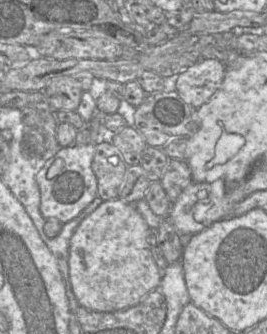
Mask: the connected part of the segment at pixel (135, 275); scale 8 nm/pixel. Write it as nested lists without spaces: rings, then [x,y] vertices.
[[[120,199],[103,201],[75,229],[69,245],[69,277],[80,306],[97,312],[116,312],[137,305],[151,291],[159,289],[162,273],[147,241],[149,226],[134,204]]]

